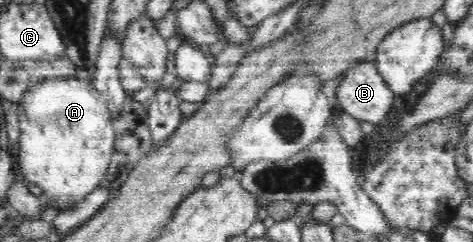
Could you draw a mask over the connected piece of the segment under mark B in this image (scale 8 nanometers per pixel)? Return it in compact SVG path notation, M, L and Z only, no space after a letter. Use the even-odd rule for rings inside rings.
M374 61L356 62L343 75L336 90L342 110L353 120L380 124L388 116L395 94L385 85Z

